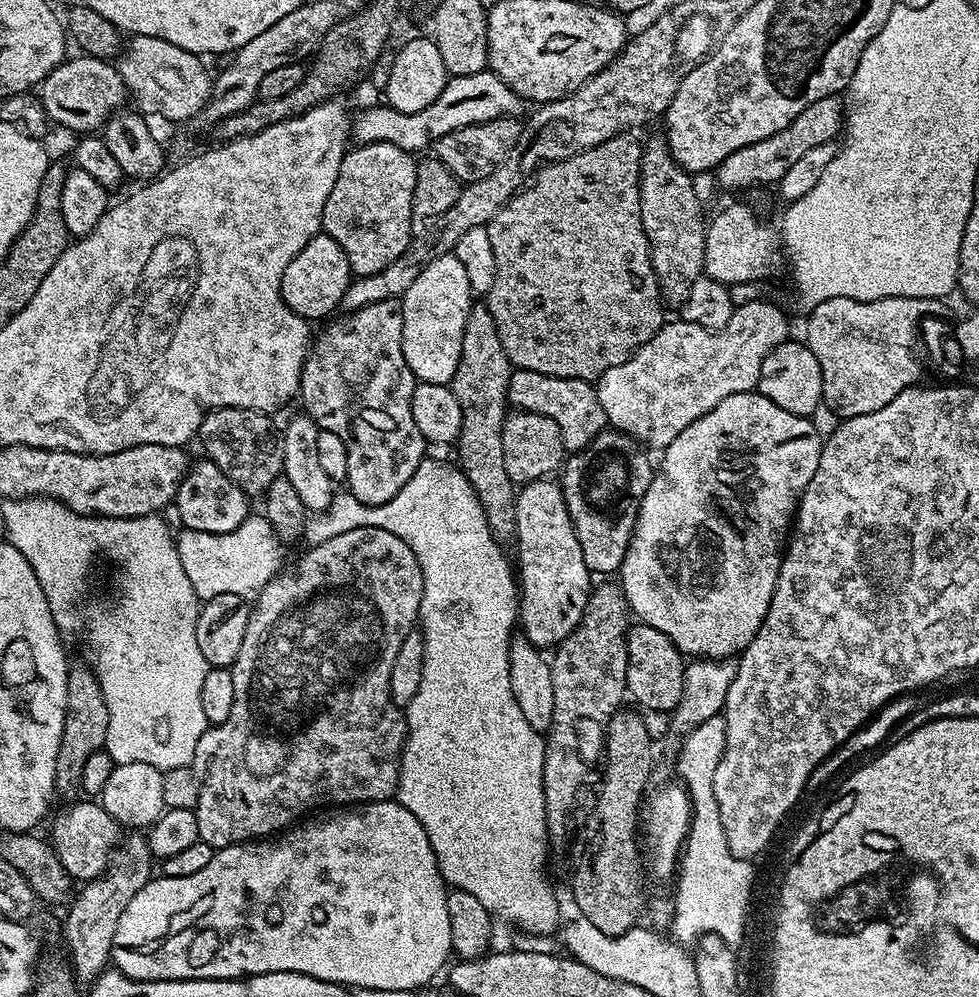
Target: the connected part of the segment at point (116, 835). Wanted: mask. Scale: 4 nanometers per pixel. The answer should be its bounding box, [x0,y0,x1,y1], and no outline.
[52,798,122,881]

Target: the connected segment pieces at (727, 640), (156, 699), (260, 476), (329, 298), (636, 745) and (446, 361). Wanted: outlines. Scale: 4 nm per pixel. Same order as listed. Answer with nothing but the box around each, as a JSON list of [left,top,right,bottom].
[[618,390,822,660],[4,496,210,770],[198,408,284,494],[280,234,353,322],[572,710,654,936],[400,254,474,385]]

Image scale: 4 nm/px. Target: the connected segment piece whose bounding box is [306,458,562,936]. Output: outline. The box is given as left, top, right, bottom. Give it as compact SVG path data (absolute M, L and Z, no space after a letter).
M425 458L420 468L390 498L390 502L381 504L363 504L354 498L354 494L347 490L340 490L335 493L330 506L325 512L319 513L315 518L309 519L306 524L306 537L309 545L326 542L326 538L338 538L338 534L347 534L350 530L362 530L363 528L381 528L390 530L390 534L401 536L414 550L414 558L418 558L418 566L422 566L422 578L424 589L422 590L422 606L420 607L420 619L418 621L418 632L424 641L424 661L422 662L422 682L418 682L418 694L404 712L404 721L408 724L408 736L404 739L404 753L400 756L400 777L396 787L395 799L418 822L422 822L422 830L426 830L426 838L430 838L430 846L436 855L438 870L442 874L445 885L452 888L466 890L466 894L474 894L482 906L497 921L509 920L517 924L521 933L530 935L551 936L561 927L560 904L552 893L552 888L544 878L544 851L549 851L548 827L546 826L546 798L544 797L544 783L542 782L542 770L544 769L544 741L545 737L526 722L522 710L518 710L518 702L514 698L514 690L510 686L510 658L508 657L508 644L512 641L514 629L518 622L518 580L514 575L514 568L508 565L504 557L501 541L496 539L495 534L490 530L488 519L484 513L482 502L459 467L443 464L440 460Z

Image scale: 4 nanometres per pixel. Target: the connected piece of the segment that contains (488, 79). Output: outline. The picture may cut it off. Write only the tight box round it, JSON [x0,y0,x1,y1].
[350,70,526,154]

